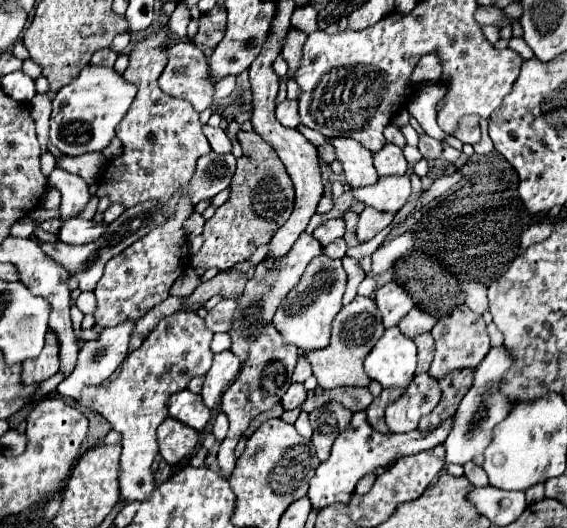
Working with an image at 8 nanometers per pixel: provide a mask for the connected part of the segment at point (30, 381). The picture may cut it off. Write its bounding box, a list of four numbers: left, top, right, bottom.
[23,333,59,385]

